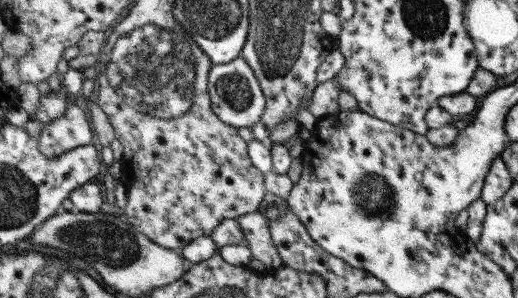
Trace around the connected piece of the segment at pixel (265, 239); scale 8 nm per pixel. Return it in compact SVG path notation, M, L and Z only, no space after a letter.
M257 211L236 218L244 230L246 241L255 259L269 268L278 269L284 266L283 259L277 250L276 242L271 236L270 221Z

